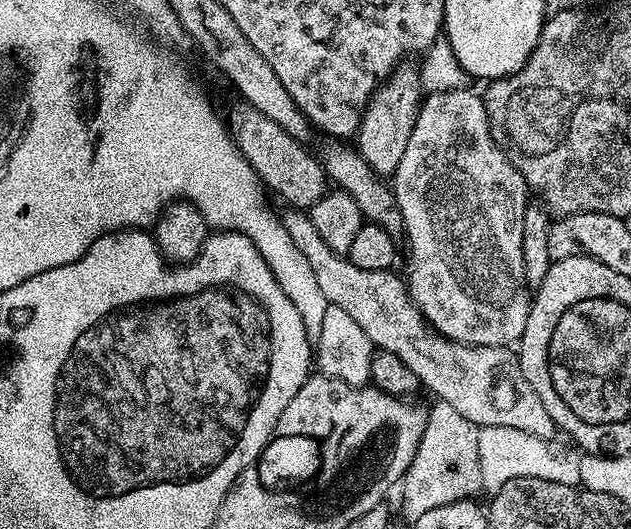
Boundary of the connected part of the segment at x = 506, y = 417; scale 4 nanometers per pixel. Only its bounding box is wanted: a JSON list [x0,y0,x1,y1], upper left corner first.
[281,209,557,440]

